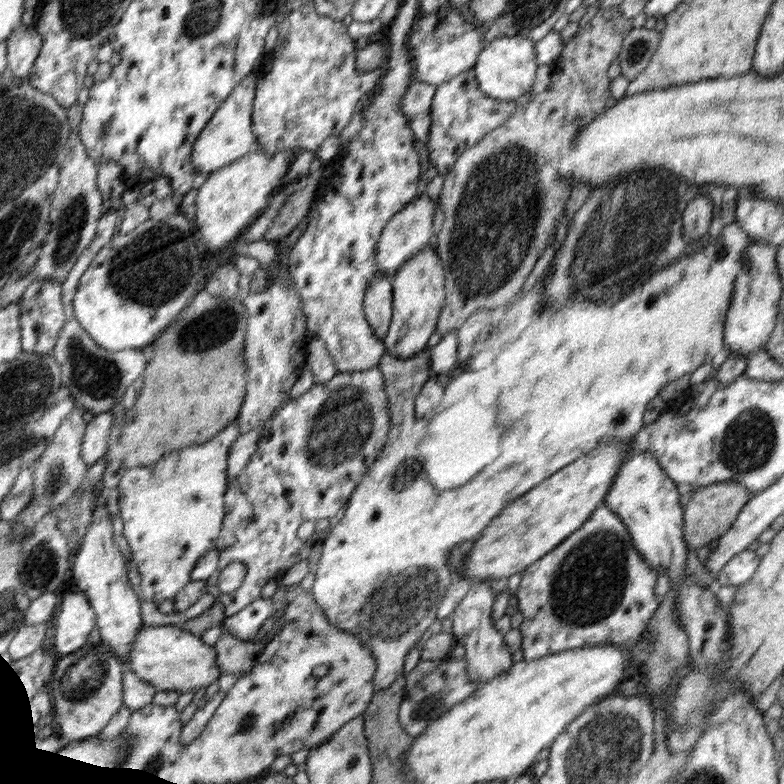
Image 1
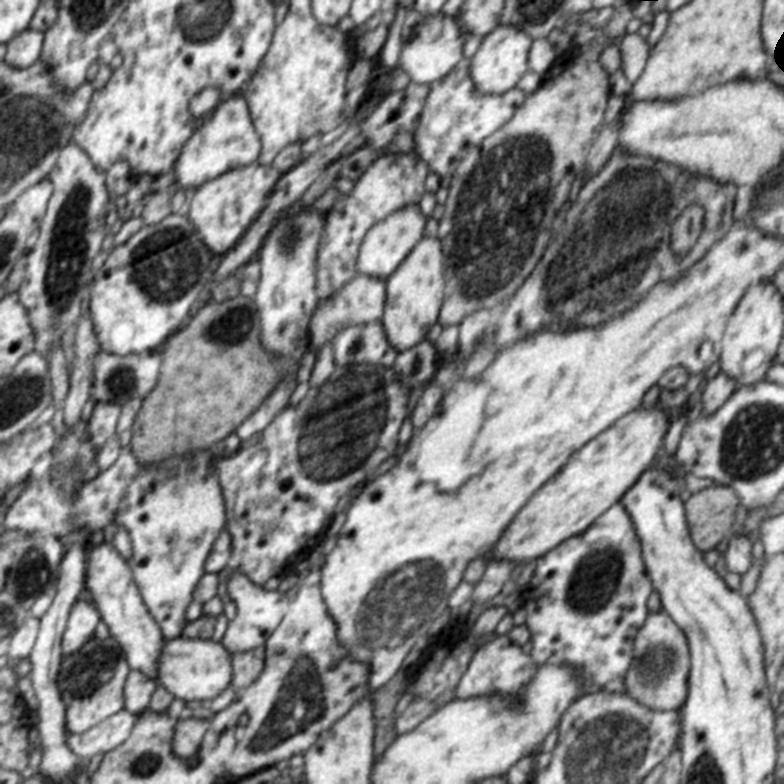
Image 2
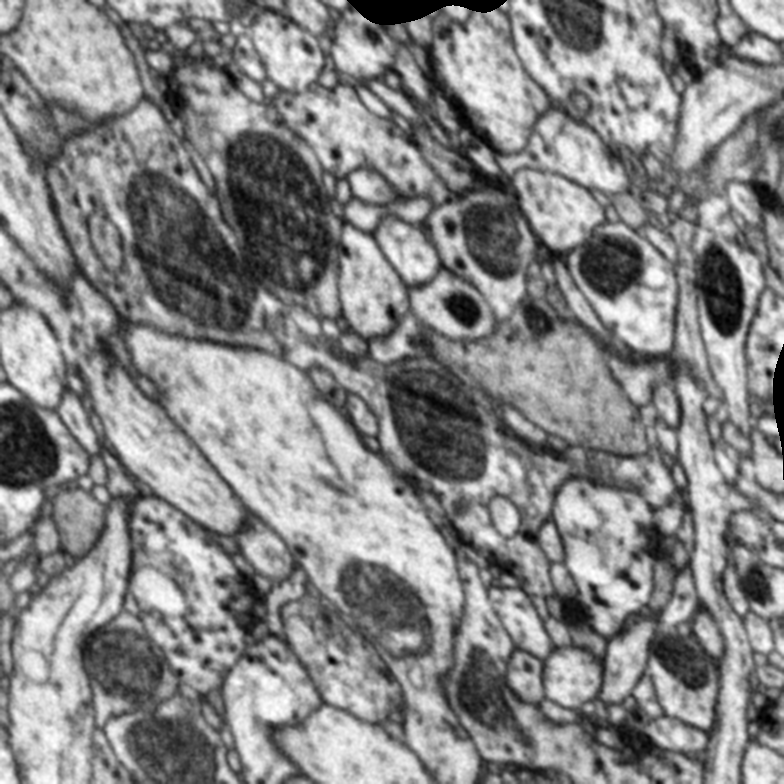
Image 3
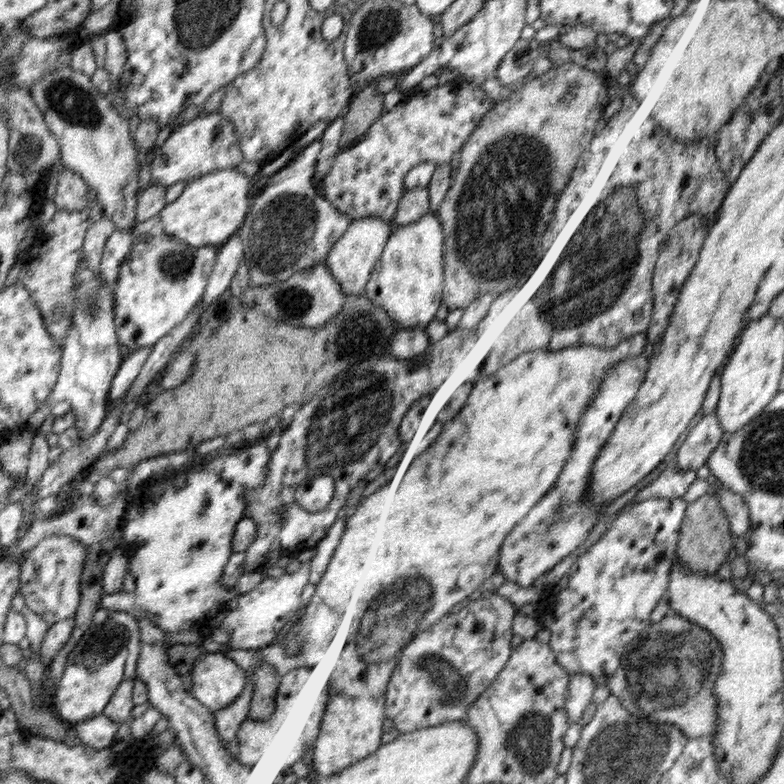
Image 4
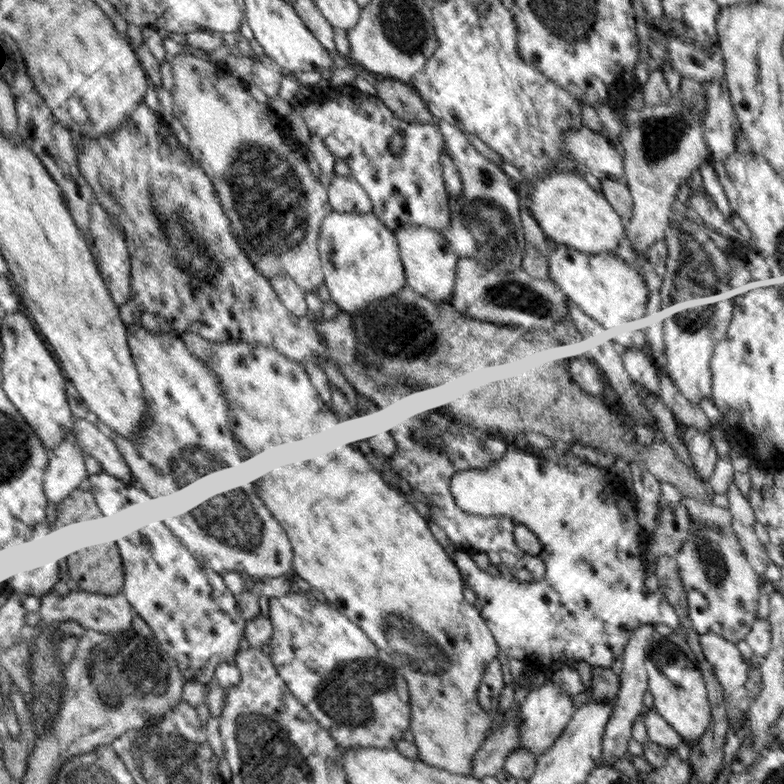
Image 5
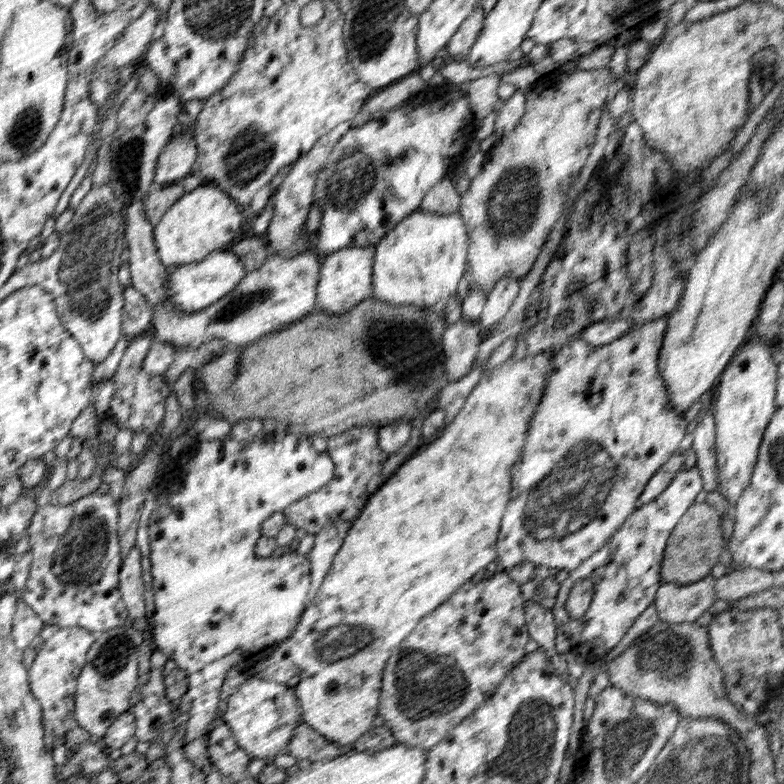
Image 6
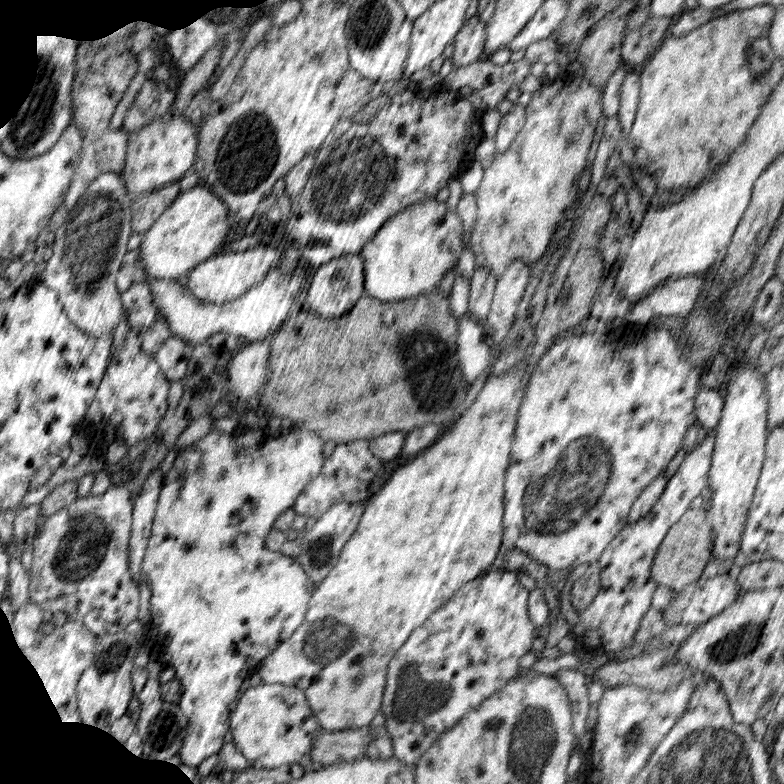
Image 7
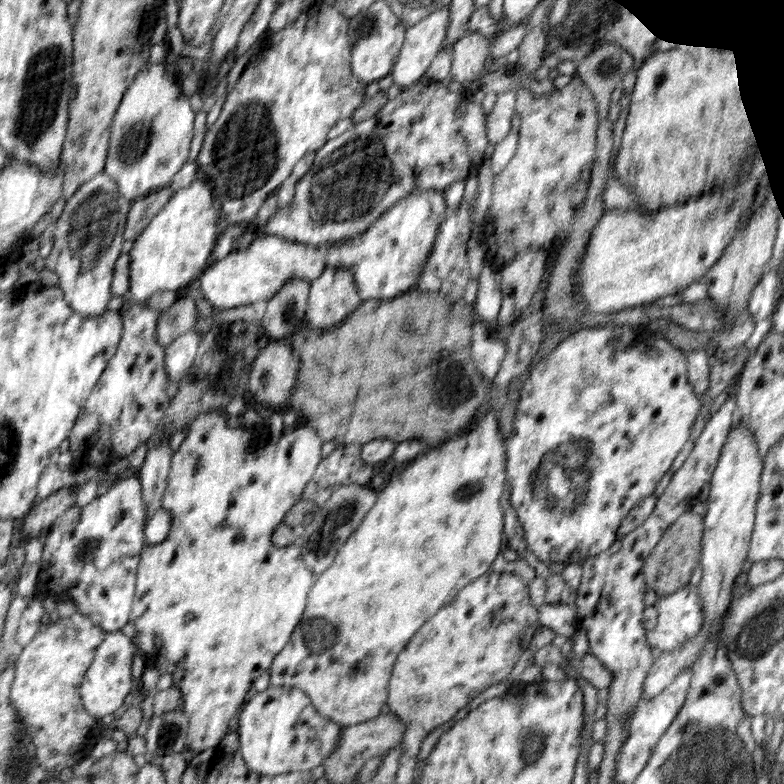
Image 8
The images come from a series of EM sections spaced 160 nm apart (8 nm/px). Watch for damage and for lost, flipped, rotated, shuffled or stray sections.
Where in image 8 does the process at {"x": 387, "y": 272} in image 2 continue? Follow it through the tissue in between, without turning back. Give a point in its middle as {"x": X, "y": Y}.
{"x": 333, "y": 296}

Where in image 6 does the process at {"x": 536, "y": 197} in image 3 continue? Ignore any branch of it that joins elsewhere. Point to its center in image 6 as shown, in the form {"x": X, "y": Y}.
{"x": 206, "y": 218}

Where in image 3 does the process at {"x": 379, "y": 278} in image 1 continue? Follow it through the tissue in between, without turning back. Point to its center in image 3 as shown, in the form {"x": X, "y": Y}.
{"x": 447, "y": 304}

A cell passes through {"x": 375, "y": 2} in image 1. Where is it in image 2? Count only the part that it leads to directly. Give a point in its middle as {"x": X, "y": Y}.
{"x": 370, "y": 0}

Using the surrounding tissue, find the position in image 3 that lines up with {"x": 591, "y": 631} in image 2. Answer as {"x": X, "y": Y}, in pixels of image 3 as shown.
{"x": 192, "y": 631}

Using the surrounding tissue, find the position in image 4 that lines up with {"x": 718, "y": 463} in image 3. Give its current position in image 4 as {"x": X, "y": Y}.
{"x": 57, "y": 459}

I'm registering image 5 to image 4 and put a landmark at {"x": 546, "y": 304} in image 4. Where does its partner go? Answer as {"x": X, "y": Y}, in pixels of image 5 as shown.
{"x": 236, "y": 290}

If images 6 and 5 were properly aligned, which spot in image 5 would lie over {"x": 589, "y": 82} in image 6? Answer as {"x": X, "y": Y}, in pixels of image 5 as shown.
{"x": 191, "y": 73}

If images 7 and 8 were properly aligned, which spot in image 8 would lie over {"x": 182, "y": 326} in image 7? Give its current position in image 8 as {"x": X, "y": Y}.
{"x": 182, "y": 326}

